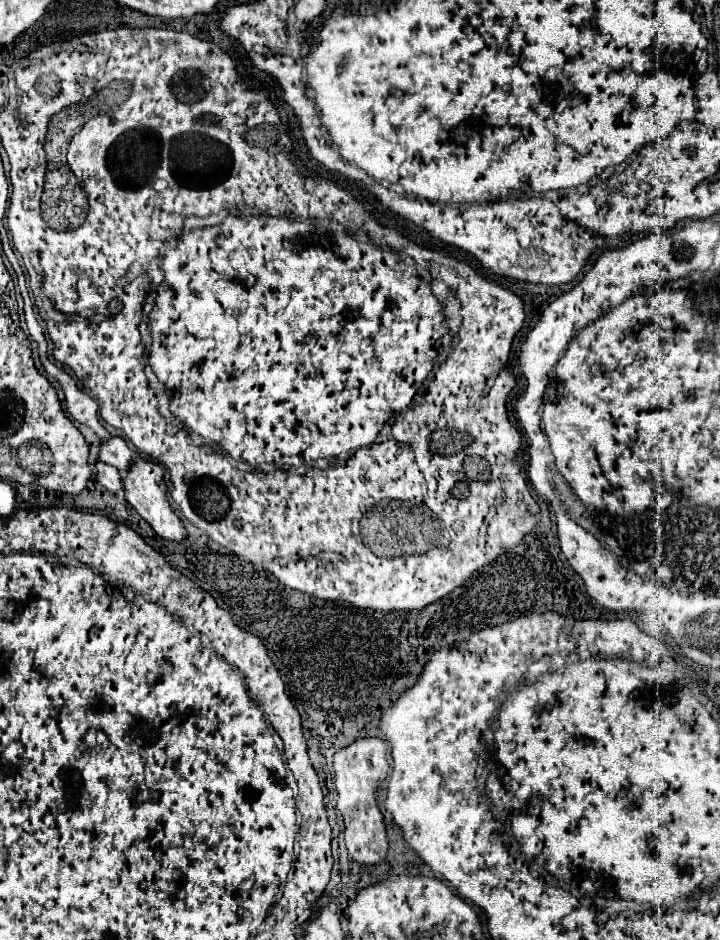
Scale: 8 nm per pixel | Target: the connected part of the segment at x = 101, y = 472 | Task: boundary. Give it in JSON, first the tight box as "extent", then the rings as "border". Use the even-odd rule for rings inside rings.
{"extent":[96,461,124,493],"border":[[[102,461],[96,463],[96,479],[98,479],[98,483],[102,483],[110,493],[120,493],[120,491],[124,491],[122,475],[118,473],[118,469],[112,469],[110,465],[104,465]]]}

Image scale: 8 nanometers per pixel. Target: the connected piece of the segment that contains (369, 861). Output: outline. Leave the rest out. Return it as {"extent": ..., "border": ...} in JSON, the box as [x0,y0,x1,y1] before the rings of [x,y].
{"extent":[334,739,388,865],"border":[[[360,739],[334,755],[338,809],[344,819],[344,843],[348,857],[358,865],[378,865],[386,859],[388,837],[382,813],[376,805],[376,791],[388,773],[386,743],[380,739]]]}

